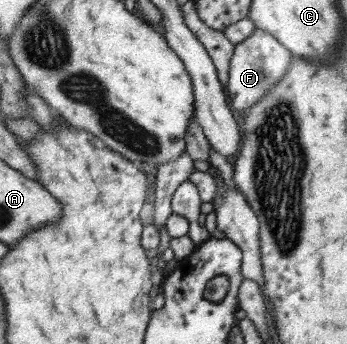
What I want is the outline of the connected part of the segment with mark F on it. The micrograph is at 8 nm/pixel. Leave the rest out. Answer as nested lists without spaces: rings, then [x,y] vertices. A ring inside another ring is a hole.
[[[254,28],[251,35],[245,37],[243,41],[236,43],[228,65],[227,84],[224,87],[231,110],[237,116],[241,116],[267,91],[271,91],[271,87],[275,87],[275,83],[285,75],[291,57],[290,51],[283,47],[275,37],[257,28]]]

